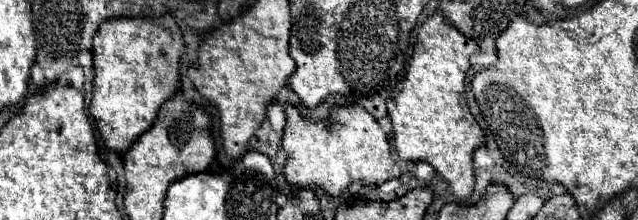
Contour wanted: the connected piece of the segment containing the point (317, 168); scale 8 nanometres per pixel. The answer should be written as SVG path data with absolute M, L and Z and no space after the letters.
M290 104L284 108L284 112L286 112L286 128L284 128L284 136L282 136L282 146L288 152L284 176L292 186L298 186L298 188L318 186L330 196L340 196L354 182L360 182L362 186L378 186L386 180L400 178L402 172L390 156L388 136L382 132L380 124L364 108L360 108L360 106L340 106L324 122L316 122L316 120L308 120L308 118L300 116L298 110Z

